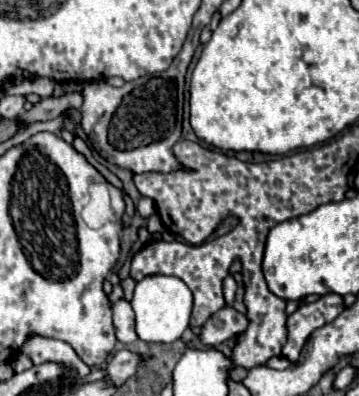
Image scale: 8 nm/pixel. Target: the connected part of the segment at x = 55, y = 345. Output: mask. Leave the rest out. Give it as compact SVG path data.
M32 336L24 348L24 354L28 354L32 358L34 364L44 364L44 362L60 362L66 370L76 370L78 378L84 378L90 374L90 366L86 366L78 354L72 350L72 346L68 342L62 340L54 340L54 338L40 338L40 336Z

